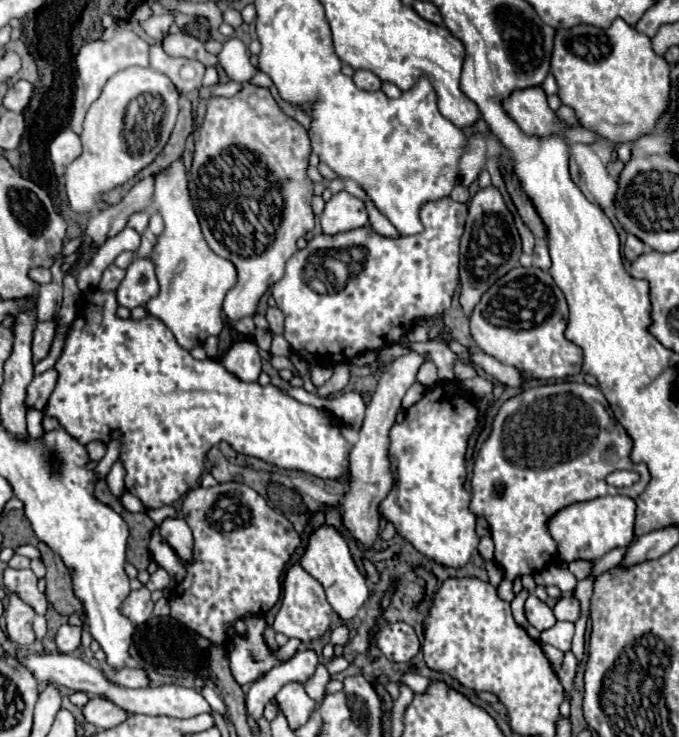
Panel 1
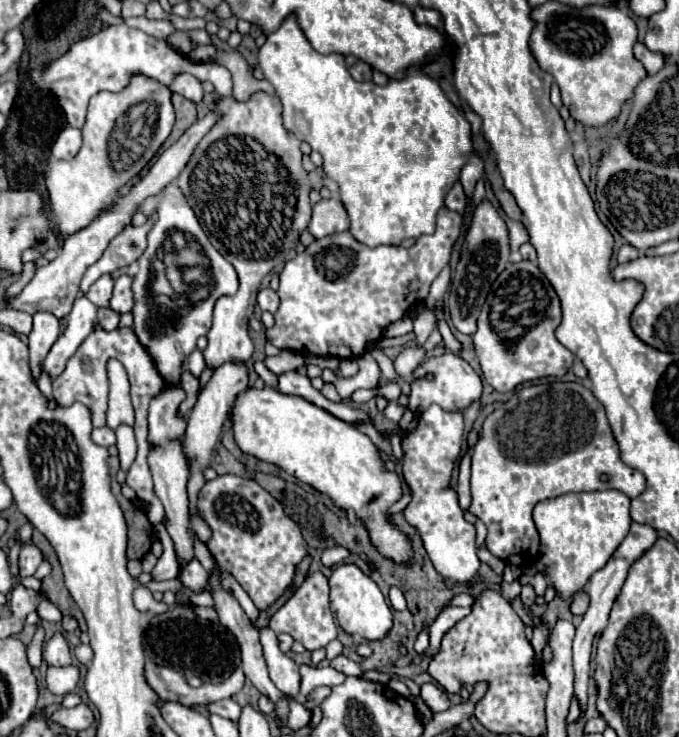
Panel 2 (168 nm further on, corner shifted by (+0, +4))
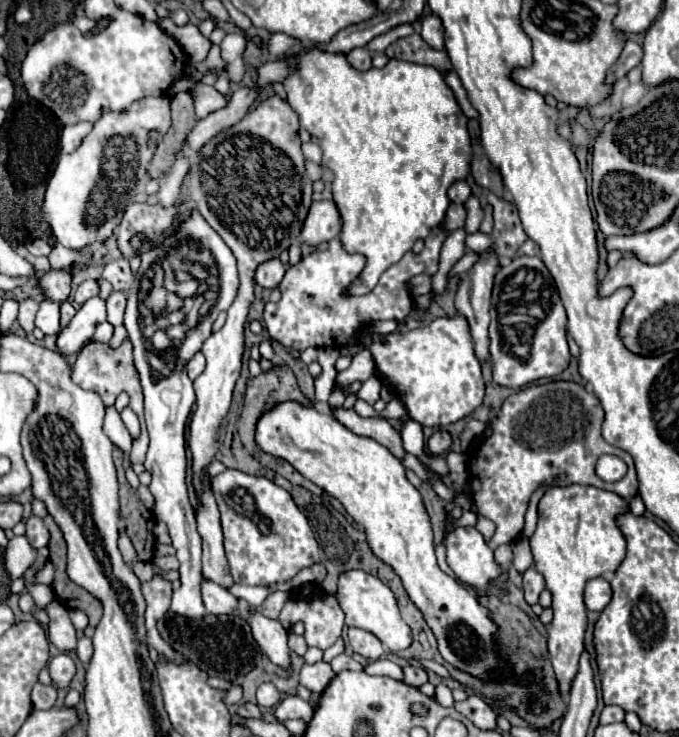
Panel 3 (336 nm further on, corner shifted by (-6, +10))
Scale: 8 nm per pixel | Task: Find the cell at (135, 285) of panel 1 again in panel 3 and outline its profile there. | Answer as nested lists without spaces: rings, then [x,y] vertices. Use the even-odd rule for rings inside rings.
[[[114,291],[110,295],[110,299],[106,301],[106,305],[108,305],[108,323],[114,325],[114,327],[122,325],[122,317],[124,317],[124,309],[126,309],[126,297],[124,297],[124,293]]]

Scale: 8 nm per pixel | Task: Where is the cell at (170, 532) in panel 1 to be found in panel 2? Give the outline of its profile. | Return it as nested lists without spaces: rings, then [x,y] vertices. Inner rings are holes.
[[[194,557],[190,561],[182,561],[178,559],[182,569],[180,569],[180,581],[190,587],[194,593],[200,593],[208,581],[208,573],[204,571],[204,567],[200,565],[200,561]]]

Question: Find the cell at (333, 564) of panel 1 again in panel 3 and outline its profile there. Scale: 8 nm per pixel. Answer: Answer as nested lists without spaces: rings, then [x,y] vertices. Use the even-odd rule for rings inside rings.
[[[360,569],[342,573],[342,577],[338,581],[336,599],[338,599],[340,609],[346,615],[346,625],[348,627],[358,627],[358,629],[370,631],[392,653],[398,653],[398,651],[408,649],[412,645],[412,633],[410,633],[410,627],[400,617],[400,611],[398,611],[398,605],[396,605],[396,597],[390,591],[390,587],[384,585],[378,577],[374,577],[370,573],[364,573]]]

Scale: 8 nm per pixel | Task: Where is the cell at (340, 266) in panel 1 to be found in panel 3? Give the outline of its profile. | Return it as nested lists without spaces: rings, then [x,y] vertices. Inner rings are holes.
[[[450,203],[446,217],[444,217],[444,227],[434,227],[428,239],[424,241],[424,251],[420,255],[406,253],[402,261],[392,265],[382,277],[376,289],[368,295],[362,297],[344,297],[342,291],[358,273],[364,269],[364,257],[362,255],[352,255],[352,253],[342,253],[342,245],[338,245],[338,239],[330,241],[326,251],[312,251],[306,255],[300,263],[292,265],[282,283],[282,299],[278,303],[266,303],[264,307],[264,323],[268,329],[268,335],[282,343],[288,349],[304,351],[308,347],[344,347],[354,339],[354,333],[364,329],[372,321],[402,321],[414,305],[412,293],[408,289],[408,279],[420,273],[430,273],[434,275],[438,271],[438,255],[442,249],[444,239],[448,237],[450,231],[464,227],[466,221],[466,209],[464,205]]]

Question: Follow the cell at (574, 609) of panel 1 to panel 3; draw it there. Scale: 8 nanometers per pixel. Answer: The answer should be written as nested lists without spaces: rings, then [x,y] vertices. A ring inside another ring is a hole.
[[[604,577],[588,581],[584,591],[584,601],[590,611],[602,611],[612,601],[612,587]]]

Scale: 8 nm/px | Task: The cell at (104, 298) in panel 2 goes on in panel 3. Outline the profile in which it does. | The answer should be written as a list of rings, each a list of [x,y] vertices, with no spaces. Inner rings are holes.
[[[88,279],[88,281],[84,281],[84,283],[78,285],[76,295],[74,295],[74,303],[82,305],[86,299],[96,297],[96,295],[98,295],[98,283],[94,279]]]

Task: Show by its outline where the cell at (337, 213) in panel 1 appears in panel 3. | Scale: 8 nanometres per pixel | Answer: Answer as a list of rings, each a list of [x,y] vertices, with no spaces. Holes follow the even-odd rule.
[[[314,201],[310,205],[308,217],[304,221],[304,227],[300,231],[300,241],[314,247],[320,243],[326,243],[338,235],[338,209],[334,209],[334,201]]]

